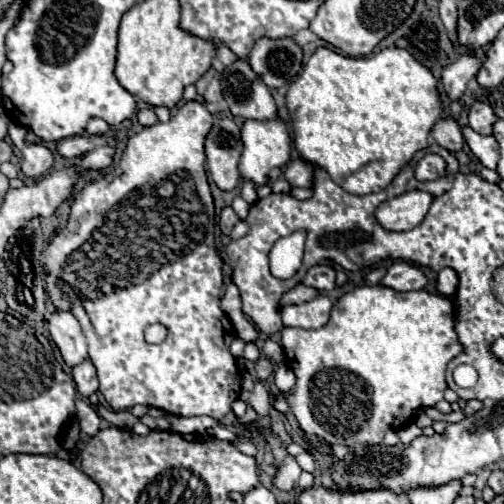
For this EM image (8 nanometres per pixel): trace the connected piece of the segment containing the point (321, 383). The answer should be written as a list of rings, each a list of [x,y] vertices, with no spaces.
[[[362,285],[362,287],[356,287],[356,289],[348,291],[348,293],[344,293],[336,301],[336,305],[332,307],[330,321],[322,329],[316,329],[316,331],[294,329],[294,327],[282,329],[282,349],[284,349],[284,355],[286,355],[288,367],[296,375],[296,385],[288,393],[284,393],[284,397],[286,397],[288,405],[290,405],[290,413],[298,419],[298,425],[302,427],[302,431],[308,433],[308,435],[316,435],[326,445],[340,443],[340,445],[350,447],[350,445],[374,445],[374,443],[382,443],[386,427],[398,429],[398,427],[402,427],[406,423],[410,423],[414,419],[414,413],[418,409],[426,409],[426,407],[436,405],[442,399],[444,391],[446,391],[446,379],[444,379],[446,365],[462,351],[462,345],[460,345],[460,341],[456,337],[456,331],[454,331],[452,303],[446,297],[428,293],[424,289],[400,293],[400,291],[384,287],[384,285]]]

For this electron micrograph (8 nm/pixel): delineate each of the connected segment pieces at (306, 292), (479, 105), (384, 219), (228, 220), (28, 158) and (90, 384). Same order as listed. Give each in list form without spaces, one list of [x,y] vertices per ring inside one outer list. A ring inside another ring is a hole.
[[[298,283],[294,289],[290,289],[286,295],[282,295],[278,305],[286,307],[286,305],[292,305],[292,303],[304,303],[304,301],[310,301],[312,297],[316,297],[316,295],[318,295],[318,291],[314,291],[312,287]]]
[[[476,101],[468,111],[468,125],[480,135],[490,135],[494,121],[496,121],[496,115],[488,103]]]
[[[408,191],[380,203],[374,211],[374,219],[386,231],[410,231],[424,219],[430,203],[432,195],[424,191]]]
[[[224,207],[220,213],[220,229],[224,235],[228,235],[232,231],[232,227],[238,223],[238,215],[234,213],[232,207]]]
[[[26,145],[22,149],[22,173],[28,177],[42,177],[48,173],[48,167],[52,167],[52,151],[44,145]]]
[[[90,359],[82,361],[78,367],[72,369],[72,375],[74,375],[74,381],[76,381],[76,387],[78,391],[88,397],[92,393],[98,391],[98,377],[96,377],[96,367],[90,363]]]

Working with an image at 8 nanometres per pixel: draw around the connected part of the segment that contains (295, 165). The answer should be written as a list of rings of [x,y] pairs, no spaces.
[[[296,159],[296,161],[288,163],[288,167],[284,171],[284,177],[290,183],[290,187],[312,187],[314,169],[308,161]]]

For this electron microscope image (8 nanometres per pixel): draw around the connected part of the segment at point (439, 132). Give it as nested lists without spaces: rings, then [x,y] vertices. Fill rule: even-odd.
[[[442,117],[436,121],[436,125],[432,127],[430,131],[432,139],[442,145],[444,149],[456,153],[462,149],[464,145],[464,137],[462,137],[462,131],[460,131],[460,125],[452,119],[452,117]]]

